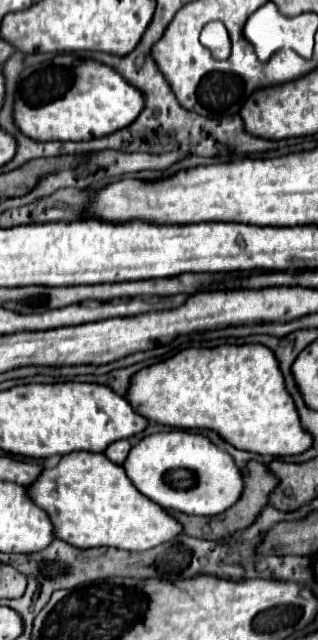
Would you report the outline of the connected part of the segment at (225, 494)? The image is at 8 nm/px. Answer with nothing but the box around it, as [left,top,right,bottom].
[123,430,243,516]

